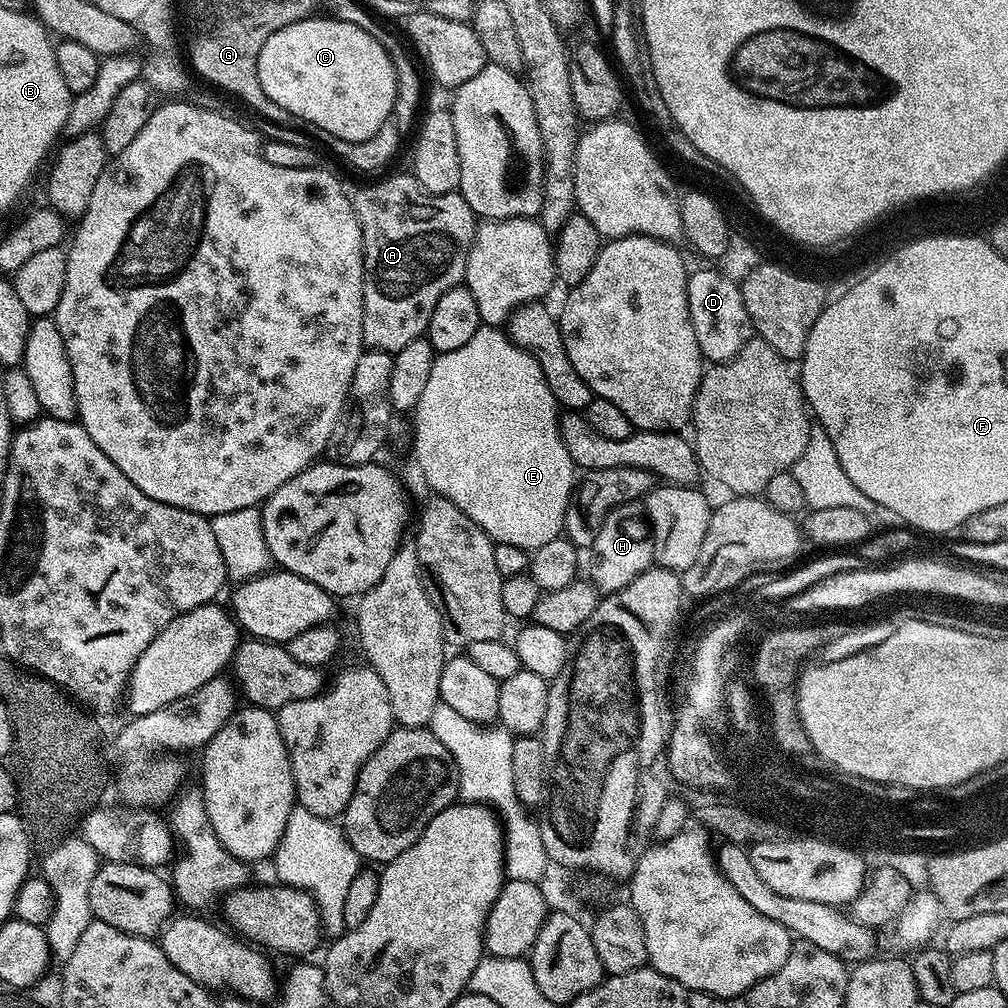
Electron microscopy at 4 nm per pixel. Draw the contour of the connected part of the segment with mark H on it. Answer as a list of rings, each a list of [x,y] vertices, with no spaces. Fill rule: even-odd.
[[[643,503],[620,504],[602,522],[596,531],[596,540],[590,547],[592,553],[592,573],[590,579],[601,593],[617,592],[622,586],[630,586],[638,574],[653,567],[654,546],[650,539],[650,528],[646,523],[646,508]]]

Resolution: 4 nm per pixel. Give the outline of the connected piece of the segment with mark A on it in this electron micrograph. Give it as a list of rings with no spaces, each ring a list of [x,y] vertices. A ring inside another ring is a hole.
[[[411,174],[388,176],[351,193],[354,214],[362,230],[364,247],[364,313],[362,338],[365,349],[396,353],[406,342],[421,339],[428,331],[430,314],[446,290],[464,284],[468,251],[476,237],[478,217],[459,191],[431,196]]]

